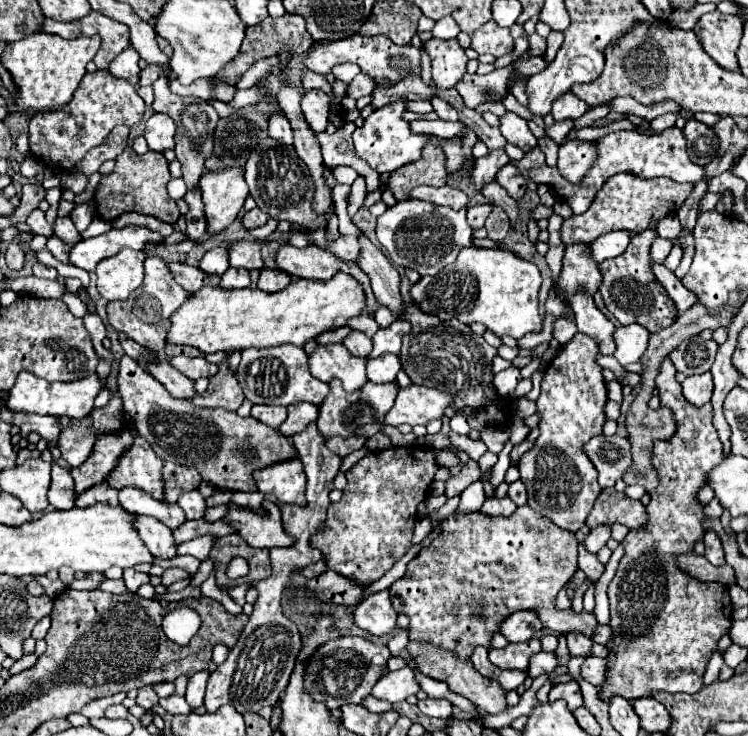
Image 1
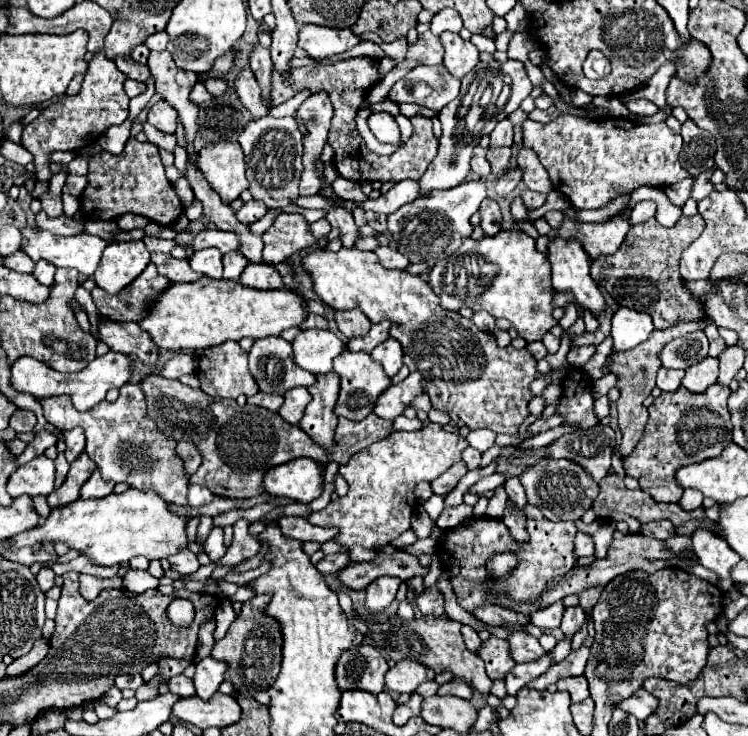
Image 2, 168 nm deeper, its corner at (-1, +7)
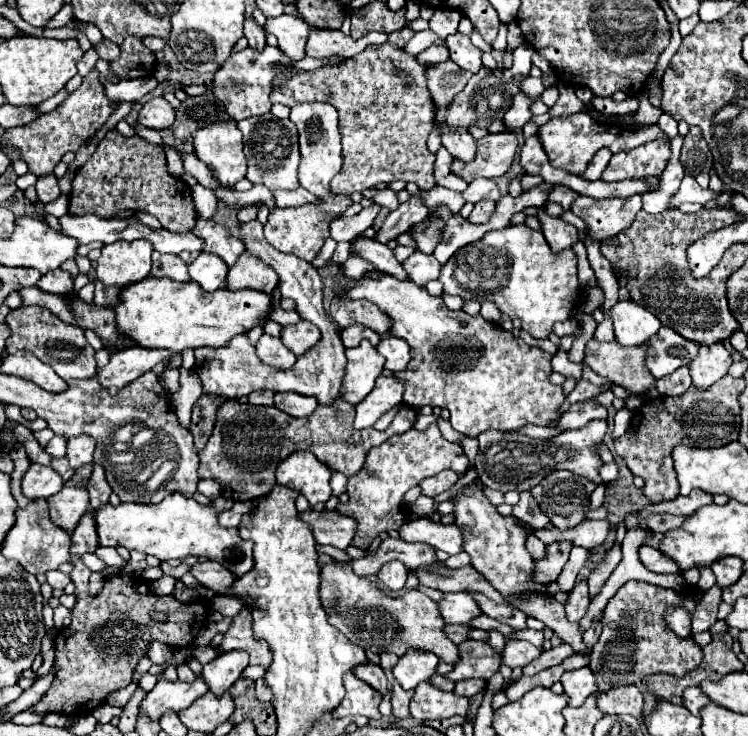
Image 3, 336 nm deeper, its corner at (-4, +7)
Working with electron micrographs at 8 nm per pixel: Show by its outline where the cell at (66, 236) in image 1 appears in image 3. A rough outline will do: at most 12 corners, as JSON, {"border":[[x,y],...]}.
{"border":[[54,174],[38,178],[38,200],[54,202],[62,194]]}

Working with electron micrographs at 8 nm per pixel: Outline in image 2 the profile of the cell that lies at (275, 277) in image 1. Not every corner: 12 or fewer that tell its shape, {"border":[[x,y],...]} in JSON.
{"border":[[247,264],[239,284],[259,290],[283,288],[271,264]]}

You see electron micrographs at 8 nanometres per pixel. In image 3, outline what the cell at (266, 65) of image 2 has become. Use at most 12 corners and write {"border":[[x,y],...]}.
{"border":[[246,18],[244,36],[254,50],[266,48],[266,32]]}

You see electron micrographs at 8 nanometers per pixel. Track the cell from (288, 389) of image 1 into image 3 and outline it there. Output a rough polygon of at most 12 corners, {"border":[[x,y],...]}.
{"border":[[262,334],[256,354],[264,364],[282,372],[296,360],[280,338]]}

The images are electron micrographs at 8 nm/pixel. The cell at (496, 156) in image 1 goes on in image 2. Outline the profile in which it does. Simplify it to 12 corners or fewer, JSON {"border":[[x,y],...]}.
{"border":[[497,122],[489,148],[513,144],[513,124]]}

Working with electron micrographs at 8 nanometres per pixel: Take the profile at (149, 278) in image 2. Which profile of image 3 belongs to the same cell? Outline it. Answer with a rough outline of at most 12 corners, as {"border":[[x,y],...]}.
{"border":[[96,282],[94,304],[114,308],[122,288],[106,288]]}

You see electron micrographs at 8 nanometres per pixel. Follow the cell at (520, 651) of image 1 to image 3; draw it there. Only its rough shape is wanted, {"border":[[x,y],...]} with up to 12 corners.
{"border":[[466,640],[460,662],[448,674],[490,680],[502,664],[502,654],[490,642]]}

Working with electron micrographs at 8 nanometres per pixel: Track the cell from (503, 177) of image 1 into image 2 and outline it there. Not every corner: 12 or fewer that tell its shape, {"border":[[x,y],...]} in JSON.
{"border":[[511,148],[487,150],[491,172],[501,176],[509,170]]}

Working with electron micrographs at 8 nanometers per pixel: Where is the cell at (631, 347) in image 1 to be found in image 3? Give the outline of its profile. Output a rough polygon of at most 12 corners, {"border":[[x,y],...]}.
{"border":[[630,300],[606,310],[616,342],[646,344],[662,326]]}

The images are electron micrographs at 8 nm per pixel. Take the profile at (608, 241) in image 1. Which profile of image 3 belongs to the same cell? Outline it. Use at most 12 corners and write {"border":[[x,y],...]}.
{"border":[[684,176],[672,194],[668,210],[684,202],[706,204],[718,192],[698,186],[694,176]]}

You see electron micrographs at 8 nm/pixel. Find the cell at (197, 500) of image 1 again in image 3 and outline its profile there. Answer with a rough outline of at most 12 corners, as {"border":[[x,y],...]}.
{"border":[[200,480],[198,492],[210,500],[220,496],[216,480]]}

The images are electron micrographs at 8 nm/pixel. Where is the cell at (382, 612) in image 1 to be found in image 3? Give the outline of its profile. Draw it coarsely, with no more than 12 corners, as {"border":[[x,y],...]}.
{"border":[[398,560],[384,564],[376,574],[390,592],[406,584],[408,568]]}

